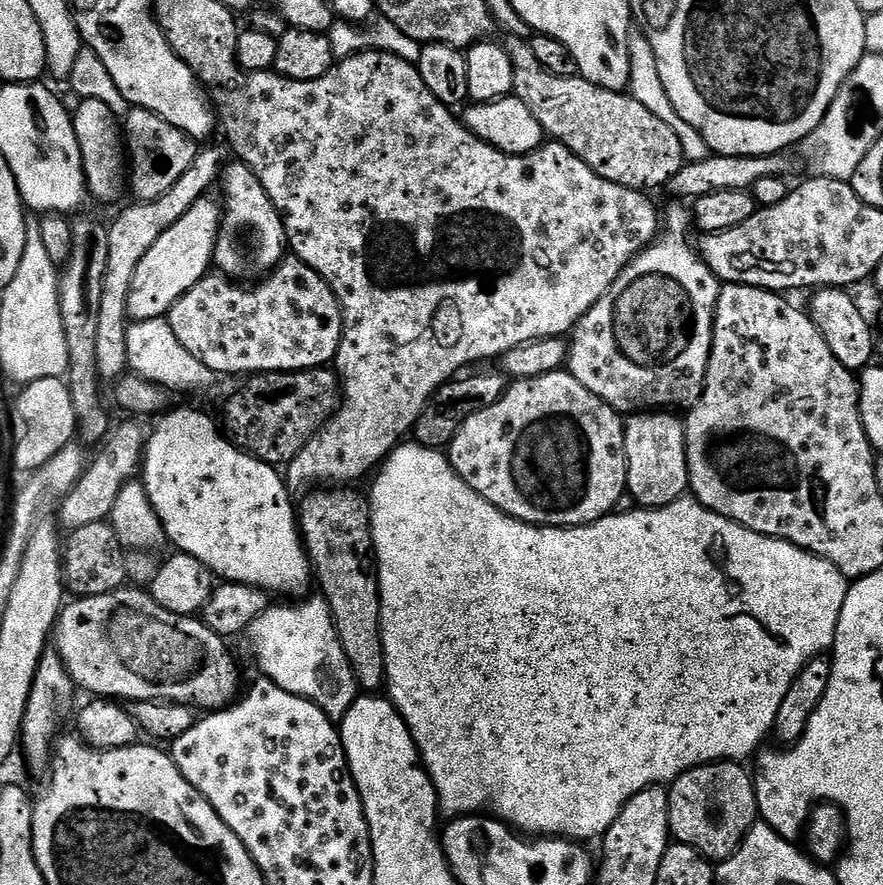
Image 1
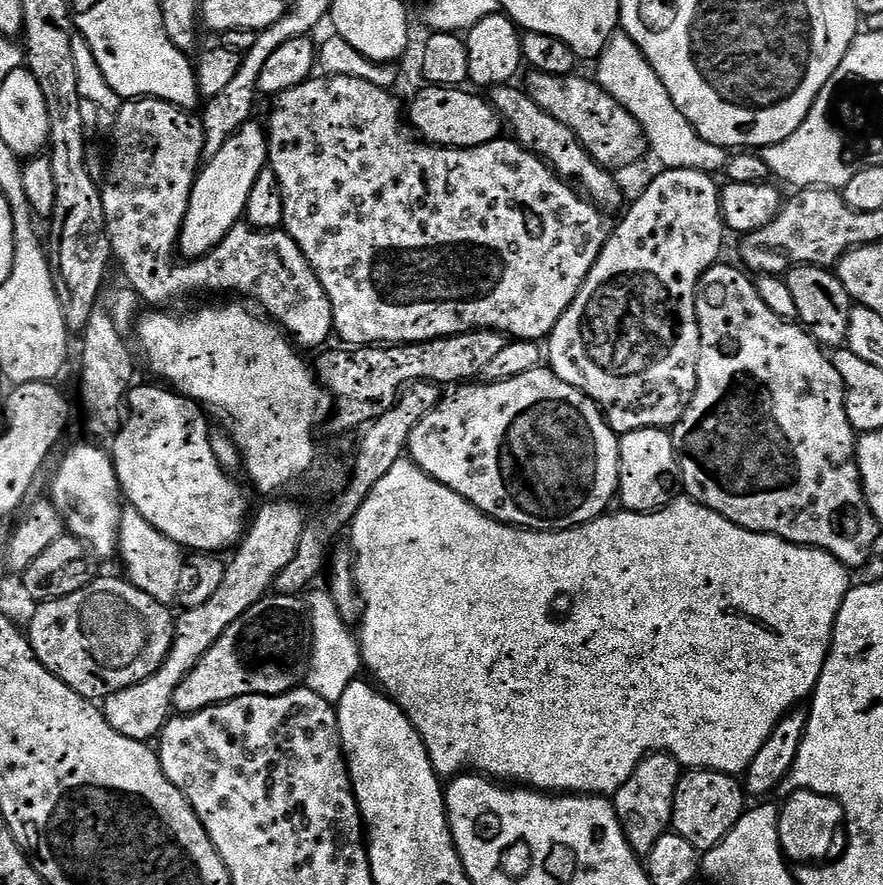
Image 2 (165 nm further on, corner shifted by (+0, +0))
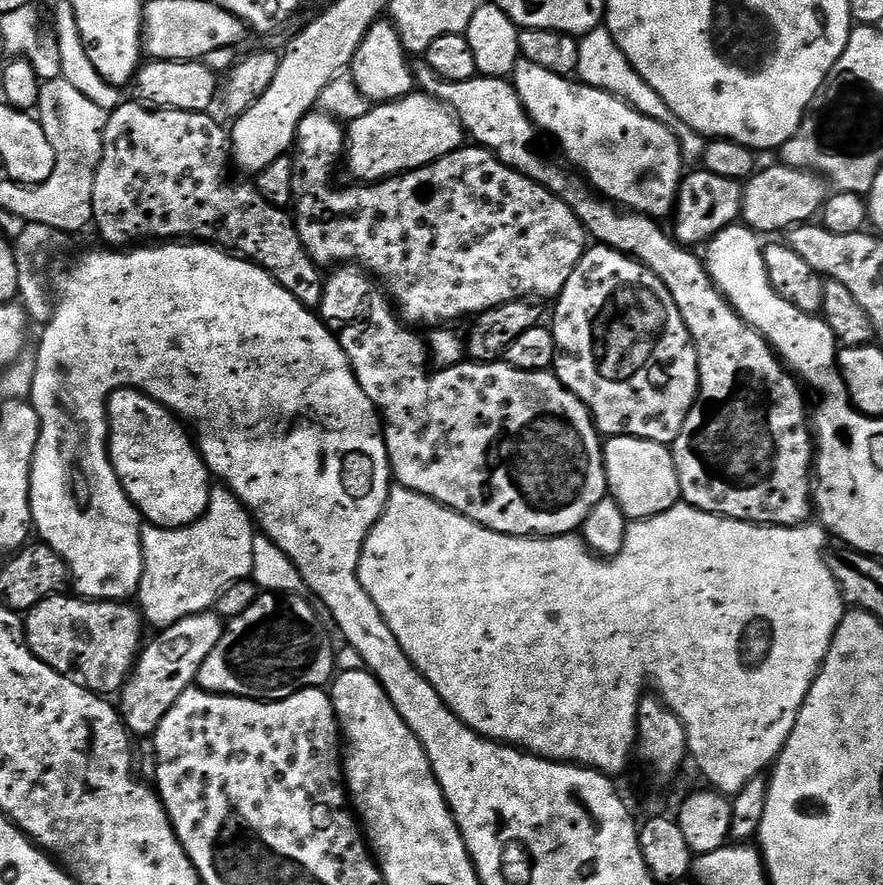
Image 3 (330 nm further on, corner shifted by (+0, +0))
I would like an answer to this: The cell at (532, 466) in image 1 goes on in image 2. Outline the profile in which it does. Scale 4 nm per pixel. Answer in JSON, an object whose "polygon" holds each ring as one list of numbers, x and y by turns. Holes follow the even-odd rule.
{"polygon":[[541,366,530,370,526,374,518,374,518,378,510,378,502,382,476,382,466,383,453,387,452,392,441,399,440,405,418,426,414,426,414,434,410,434,407,455,430,478,442,482,442,486,450,486,454,494,462,494,466,502,470,502,479,512,484,512,490,518,499,520,500,523,513,528,526,528,534,532,564,532,567,528,577,528,608,512,608,503,618,496,620,486,620,436,612,431,604,413,585,392,579,392,574,386,562,382,552,373,552,369]]}

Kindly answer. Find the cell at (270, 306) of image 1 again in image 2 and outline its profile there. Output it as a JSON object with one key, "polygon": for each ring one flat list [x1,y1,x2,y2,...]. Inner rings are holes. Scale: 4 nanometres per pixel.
{"polygon":[[141,98,139,100,124,102,120,112,114,116,116,125,112,128,112,162,110,158,110,163,106,168,106,175,102,180,102,202,106,210,106,230,108,231,110,246,112,247,112,259,117,265,120,263,120,268,124,271,125,278,128,279,125,280,127,287,136,291,145,305,156,304,152,306,168,306,164,304,172,304,175,300,184,300,187,296,194,295,195,292,237,292,240,296,249,296,250,299,257,300,257,302,265,308,263,311,267,313,301,349,316,347,316,349,319,349,321,346,324,346,319,346,319,344,326,343,328,335,331,337,334,332,330,298,326,298,326,290,322,290,322,282,318,282,318,274,314,274,310,262,306,262,306,258,302,254,298,242,294,242,294,238,290,238,287,232,283,230,265,230,251,226,237,226,230,229,226,234,226,238,222,238,222,242,218,242,218,246,214,246,214,250,210,250,205,256,200,256,197,260,191,262,180,262,184,264,175,264,175,262,172,261,172,255,175,257,178,252,177,245,179,245,180,231,184,225,184,215,190,206,190,194,192,193,192,187,202,167,202,157,204,156,204,122,199,115,192,115,196,114,174,106,165,100]]}

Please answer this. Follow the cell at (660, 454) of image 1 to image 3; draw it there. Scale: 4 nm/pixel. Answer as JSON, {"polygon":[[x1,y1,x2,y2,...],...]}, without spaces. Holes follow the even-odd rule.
{"polygon":[[614,436,602,444,608,491,629,521,645,520,681,503,678,470,669,445,633,436]]}

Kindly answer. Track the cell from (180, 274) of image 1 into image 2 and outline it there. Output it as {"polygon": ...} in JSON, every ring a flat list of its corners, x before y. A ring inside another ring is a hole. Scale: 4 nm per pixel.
{"polygon":[[256,123,244,124,242,130,238,130,238,134,234,134,234,138,230,138,226,146,222,146,222,150,218,150,218,154,214,154,201,167,180,231,178,252,181,257,194,261,205,256,214,250,214,246,218,246,218,242,222,242,222,238,226,238,230,229,245,219,250,190,254,190,258,174,268,164,268,134,263,123]]}

